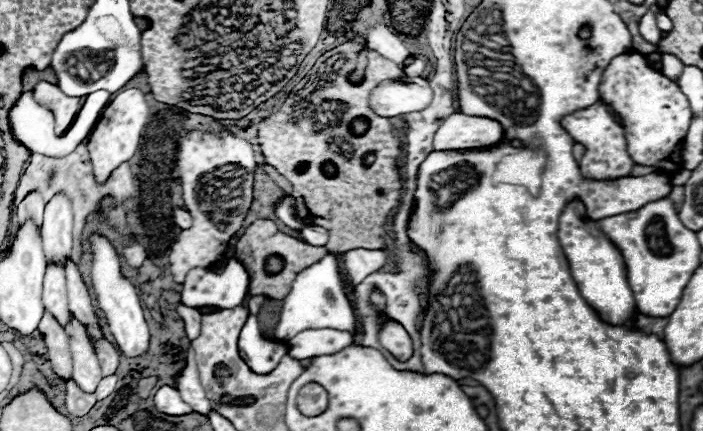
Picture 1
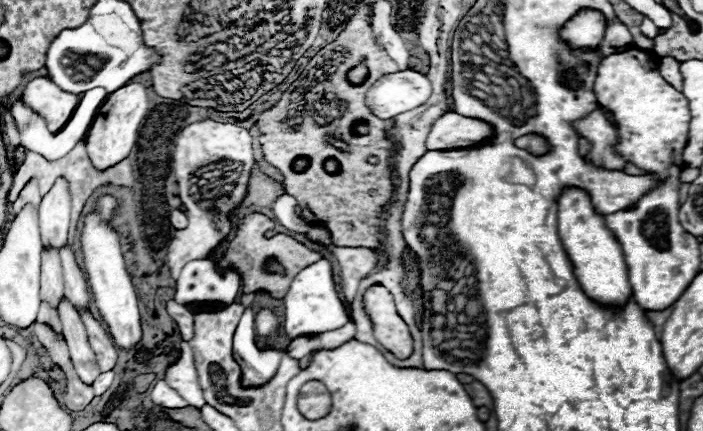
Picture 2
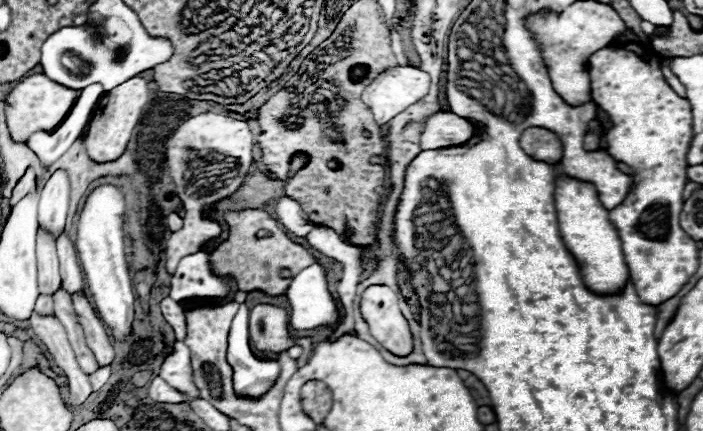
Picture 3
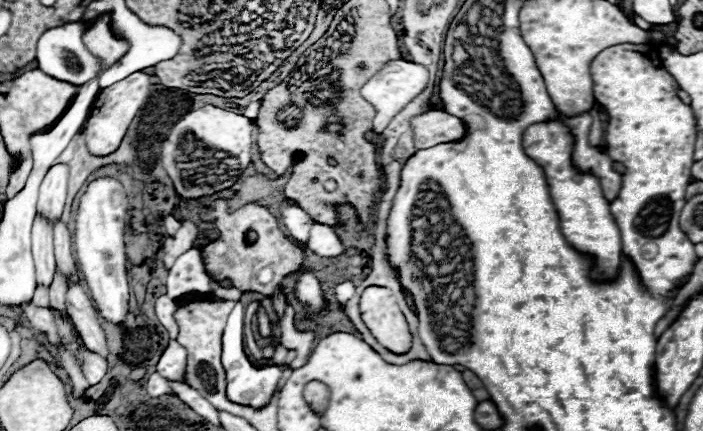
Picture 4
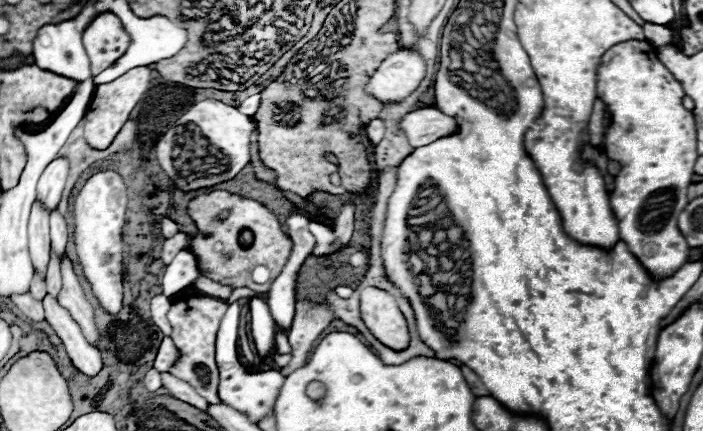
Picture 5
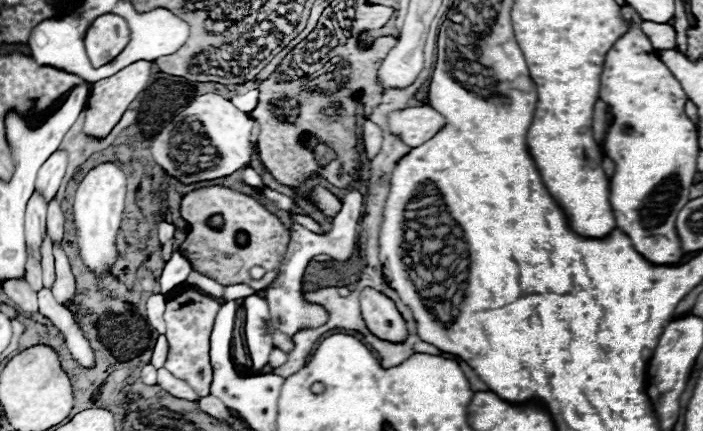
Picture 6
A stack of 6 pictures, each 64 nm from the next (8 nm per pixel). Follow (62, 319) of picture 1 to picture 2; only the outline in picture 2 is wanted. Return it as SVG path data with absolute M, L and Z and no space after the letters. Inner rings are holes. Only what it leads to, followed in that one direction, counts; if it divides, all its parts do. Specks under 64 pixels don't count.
M44 248L42 250L42 266L40 266L40 296L42 300L50 302L54 308L58 306L60 298L64 296L64 280L62 280L62 266L58 250Z

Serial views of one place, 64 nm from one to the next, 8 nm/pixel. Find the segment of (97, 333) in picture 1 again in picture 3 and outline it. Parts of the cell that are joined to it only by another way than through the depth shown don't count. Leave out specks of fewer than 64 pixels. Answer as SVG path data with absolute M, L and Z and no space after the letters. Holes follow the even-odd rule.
M66 230L56 238L56 254L60 262L60 276L62 276L62 286L68 294L82 292L84 286L84 274L78 264L78 256L74 250L74 242L66 234Z

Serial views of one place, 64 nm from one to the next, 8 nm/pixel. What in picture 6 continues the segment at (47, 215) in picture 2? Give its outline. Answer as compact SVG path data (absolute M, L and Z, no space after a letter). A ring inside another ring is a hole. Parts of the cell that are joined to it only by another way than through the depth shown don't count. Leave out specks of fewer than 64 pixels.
M56 150L38 170L38 178L36 178L36 188L40 190L40 194L50 200L54 198L54 194L58 192L62 178L66 174L66 164L68 164L68 154L66 150Z

